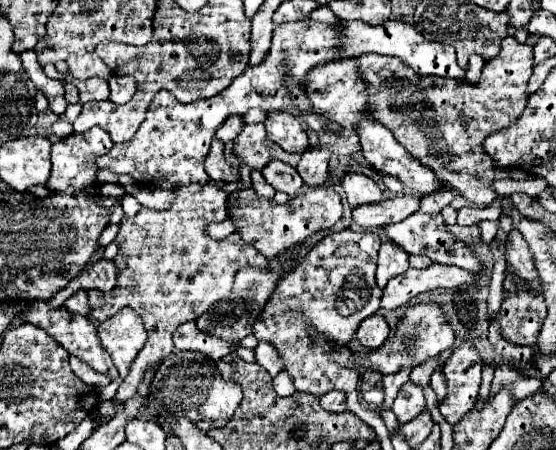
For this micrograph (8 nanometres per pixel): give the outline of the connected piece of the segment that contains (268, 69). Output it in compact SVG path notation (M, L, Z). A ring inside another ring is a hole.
M309 19L297 21L293 25L277 25L273 29L269 57L265 57L265 61L257 65L257 69L245 69L245 73L237 77L237 81L233 81L233 85L229 85L225 93L187 105L179 103L167 89L157 91L145 113L145 121L141 123L133 139L121 145L113 145L107 155L97 157L95 165L99 169L111 169L113 173L131 175L141 187L173 189L177 185L207 183L209 175L203 169L205 153L209 151L215 131L231 113L243 115L251 107L259 107L263 111L281 109L287 113L297 113L297 107L293 107L287 85L283 81L285 75L295 77L297 83L305 85L305 73L313 65L337 61L341 57L355 57L361 53L395 55L409 67L413 67L419 75L465 79L465 71L457 65L455 49L451 45L427 41L421 33L417 33L413 25L399 19L389 19L377 27L361 21L339 21L337 25L325 25Z

